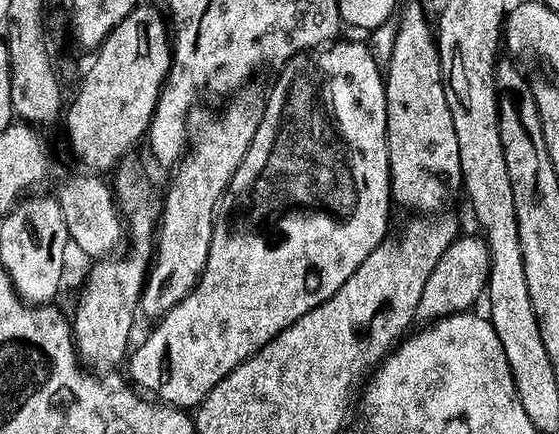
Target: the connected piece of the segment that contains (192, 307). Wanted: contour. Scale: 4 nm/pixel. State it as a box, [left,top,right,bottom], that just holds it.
[128,41,392,409]

